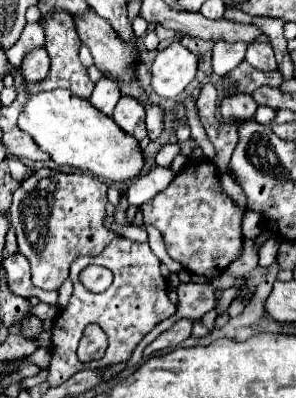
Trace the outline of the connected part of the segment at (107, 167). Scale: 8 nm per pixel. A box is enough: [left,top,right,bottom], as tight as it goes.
[18,89,144,181]

